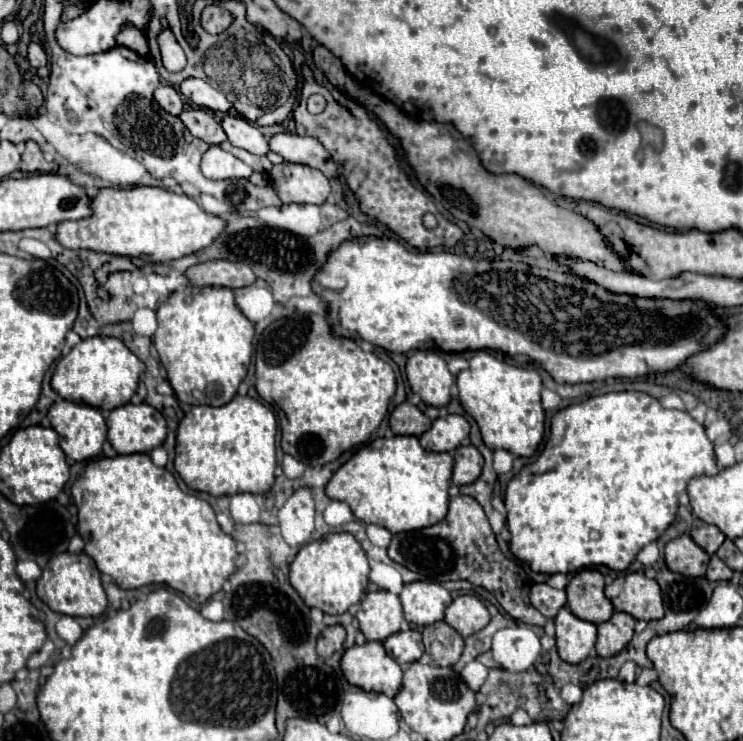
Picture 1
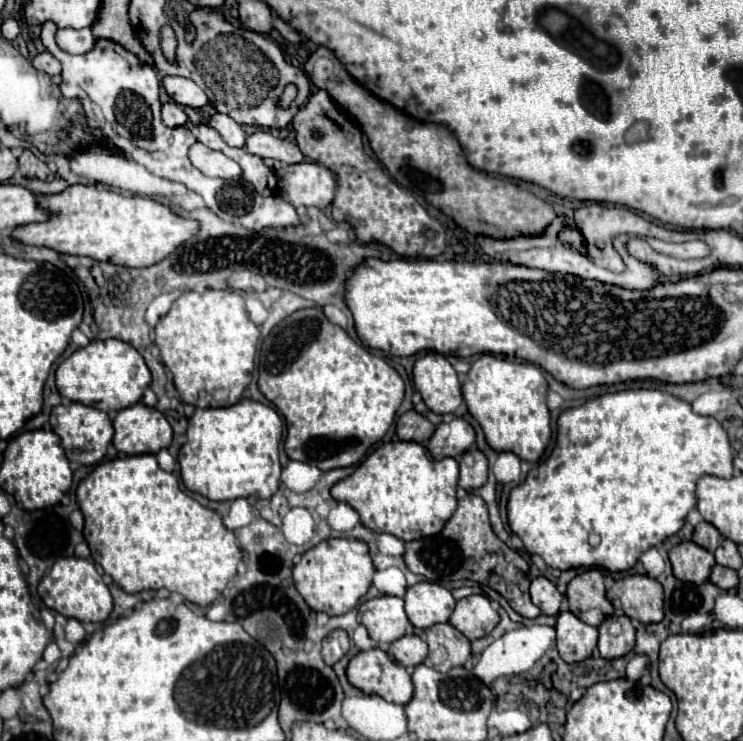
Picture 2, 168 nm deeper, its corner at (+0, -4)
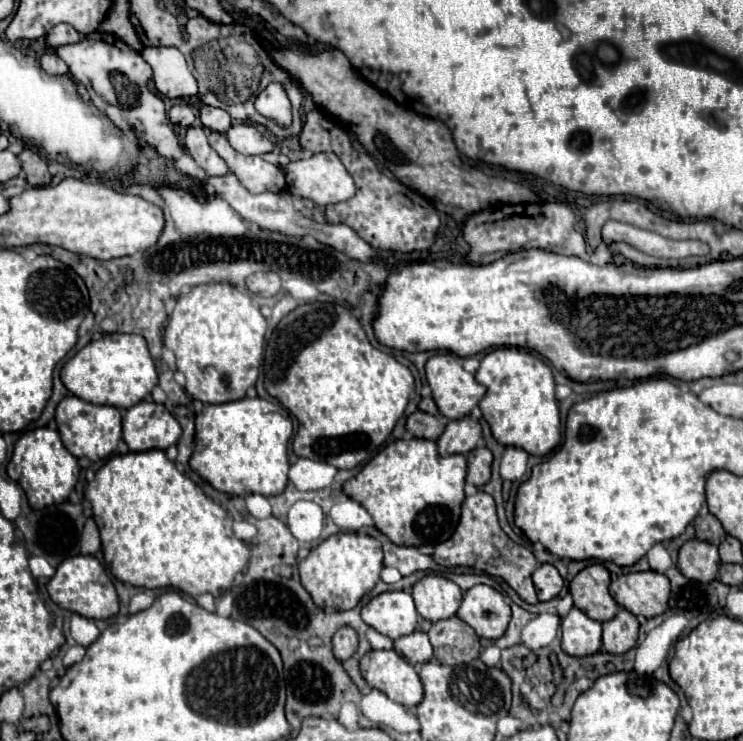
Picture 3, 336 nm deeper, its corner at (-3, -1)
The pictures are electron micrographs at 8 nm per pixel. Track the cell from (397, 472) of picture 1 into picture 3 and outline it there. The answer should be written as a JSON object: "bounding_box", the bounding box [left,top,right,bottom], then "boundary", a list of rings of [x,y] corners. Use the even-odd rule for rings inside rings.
{"bounding_box":[344,439,466,545],"boundary":[[[398,439],[386,445],[374,459],[370,459],[362,471],[344,483],[344,493],[364,505],[364,509],[372,515],[376,529],[380,529],[392,543],[396,545],[436,545],[452,537],[458,519],[460,505],[464,501],[464,477],[466,477],[466,457],[464,455],[448,455],[440,457],[436,451],[436,443],[428,439]]]}

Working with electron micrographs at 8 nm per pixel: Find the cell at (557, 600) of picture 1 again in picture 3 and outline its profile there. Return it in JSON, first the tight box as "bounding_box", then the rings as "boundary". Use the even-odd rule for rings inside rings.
{"bounding_box":[532,563,564,601],"boundary":[[[544,563],[544,565],[538,565],[538,569],[532,573],[532,579],[534,579],[534,587],[536,587],[536,593],[538,593],[538,601],[550,601],[554,599],[564,581],[560,577],[560,573],[556,571],[556,567]]]}

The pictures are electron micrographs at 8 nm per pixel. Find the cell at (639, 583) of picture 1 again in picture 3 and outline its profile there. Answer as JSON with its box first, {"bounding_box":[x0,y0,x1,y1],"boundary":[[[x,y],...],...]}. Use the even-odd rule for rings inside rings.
{"bounding_box":[612,571,670,619],"boundary":[[[644,571],[623,574],[616,583],[614,583],[612,597],[630,613],[634,615],[644,615],[646,619],[656,617],[666,613],[668,609],[668,597],[670,597],[670,581],[666,575],[656,573],[656,571]]]}

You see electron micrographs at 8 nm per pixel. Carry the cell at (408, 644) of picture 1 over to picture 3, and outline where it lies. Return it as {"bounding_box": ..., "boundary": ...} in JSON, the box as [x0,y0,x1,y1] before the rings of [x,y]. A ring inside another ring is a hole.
{"bounding_box":[394,631,432,663],"boundary":[[[414,631],[410,635],[404,635],[394,641],[394,651],[400,653],[408,663],[426,663],[432,659],[432,645],[428,641],[428,635],[422,631]]]}

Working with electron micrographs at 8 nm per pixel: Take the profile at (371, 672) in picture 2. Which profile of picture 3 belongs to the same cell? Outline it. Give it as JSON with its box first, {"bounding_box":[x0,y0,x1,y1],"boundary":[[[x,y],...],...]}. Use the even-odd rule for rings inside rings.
{"bounding_box":[360,651,422,705],"boundary":[[[368,651],[360,661],[366,683],[400,705],[418,705],[422,701],[422,683],[410,663],[396,651]]]}

